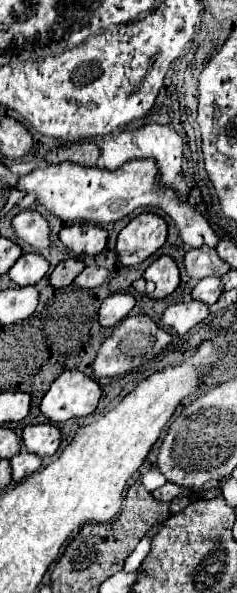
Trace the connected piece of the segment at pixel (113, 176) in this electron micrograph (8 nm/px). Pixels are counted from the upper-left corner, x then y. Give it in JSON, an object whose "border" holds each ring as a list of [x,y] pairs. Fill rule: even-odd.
{"border":[[[131,160],[117,170],[97,168],[97,166],[79,166],[71,162],[61,164],[49,164],[45,168],[37,168],[29,172],[27,176],[21,176],[17,182],[17,188],[35,194],[39,202],[49,210],[51,214],[59,216],[65,222],[93,222],[93,224],[109,224],[115,220],[121,220],[129,216],[133,210],[141,206],[157,206],[167,216],[173,218],[173,222],[179,228],[179,234],[185,244],[191,248],[209,246],[215,248],[219,238],[209,226],[209,222],[201,216],[201,212],[191,206],[187,200],[181,198],[181,194],[175,188],[163,186],[159,182],[159,168],[155,160]]]}

